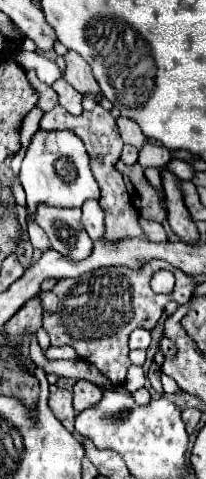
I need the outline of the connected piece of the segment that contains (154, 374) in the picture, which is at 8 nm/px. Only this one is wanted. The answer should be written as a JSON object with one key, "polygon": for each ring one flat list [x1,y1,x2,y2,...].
{"polygon":[[154,363,154,365,150,367,150,371,148,371,148,379,150,379,150,385,152,385,152,389,156,389,156,393,164,395,164,389,162,389,162,381,160,381,160,375,162,375,162,371,160,371,160,367]]}

